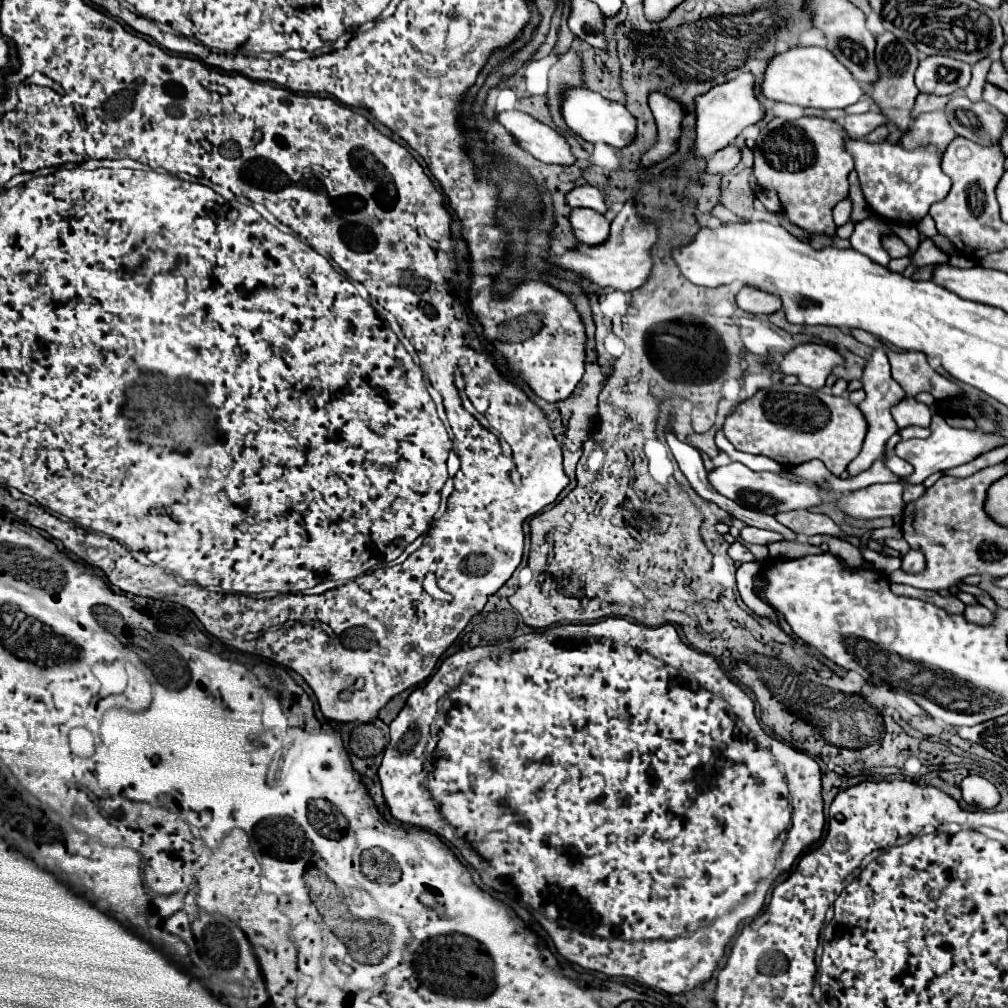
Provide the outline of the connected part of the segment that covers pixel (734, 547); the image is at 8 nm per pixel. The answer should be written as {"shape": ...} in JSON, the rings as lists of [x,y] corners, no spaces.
{"shape":[[[740,542],[730,544],[728,554],[730,554],[730,558],[732,558],[732,560],[738,560],[738,562],[750,562],[750,560],[754,560],[752,552],[750,552],[746,546],[742,546]]]}

